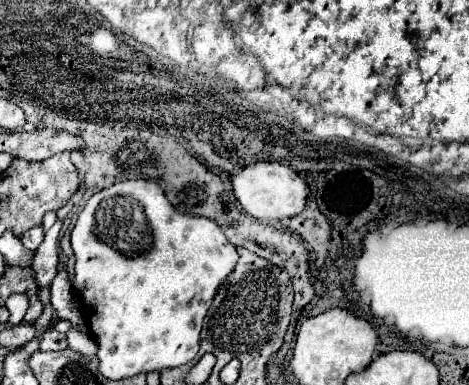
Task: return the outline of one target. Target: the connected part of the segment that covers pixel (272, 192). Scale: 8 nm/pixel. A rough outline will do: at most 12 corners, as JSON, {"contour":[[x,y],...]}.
{"contour":[[280,162],[232,176],[236,200],[262,222],[296,216],[306,182]]}

